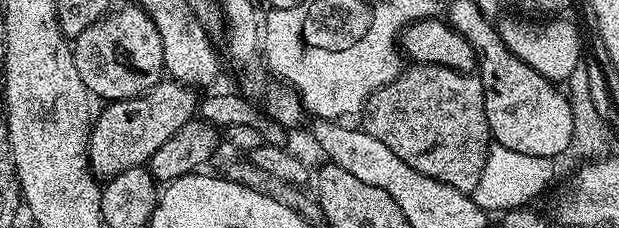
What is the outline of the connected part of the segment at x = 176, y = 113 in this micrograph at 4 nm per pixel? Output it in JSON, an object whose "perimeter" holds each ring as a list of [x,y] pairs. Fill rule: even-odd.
{"perimeter":[[[162,79],[142,95],[107,102],[105,109],[95,114],[92,132],[88,134],[88,163],[93,174],[100,179],[111,179],[122,171],[147,163],[178,127],[197,116],[198,93],[188,87],[178,81]]]}

